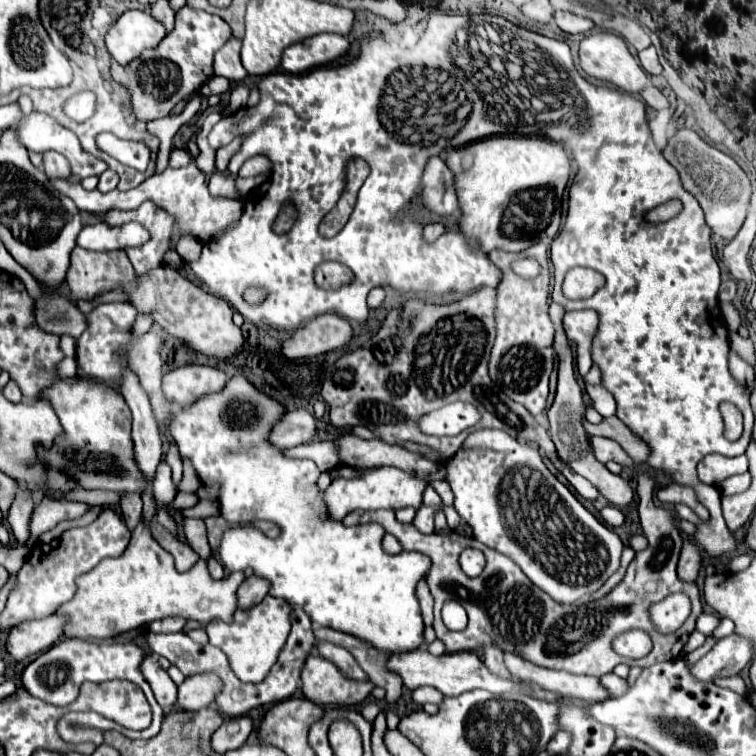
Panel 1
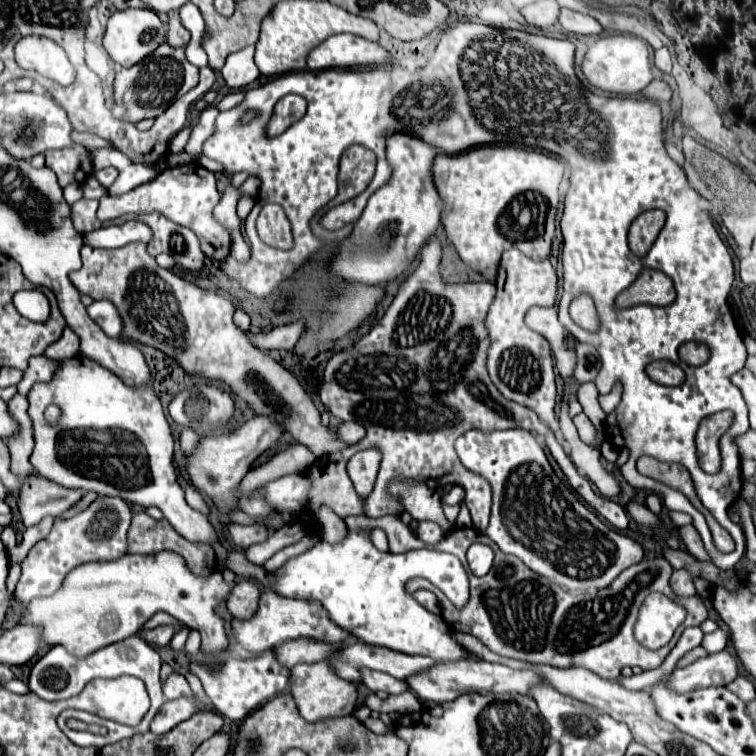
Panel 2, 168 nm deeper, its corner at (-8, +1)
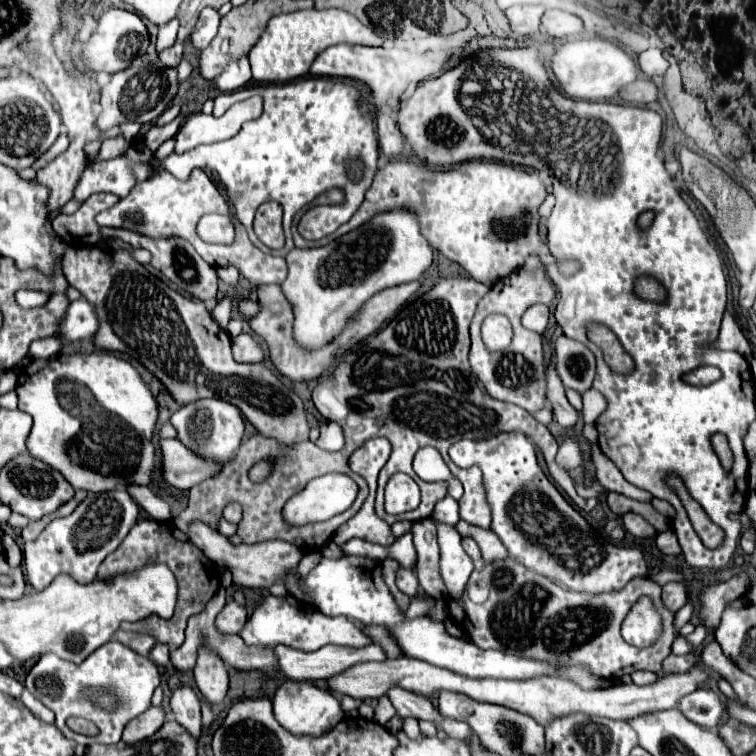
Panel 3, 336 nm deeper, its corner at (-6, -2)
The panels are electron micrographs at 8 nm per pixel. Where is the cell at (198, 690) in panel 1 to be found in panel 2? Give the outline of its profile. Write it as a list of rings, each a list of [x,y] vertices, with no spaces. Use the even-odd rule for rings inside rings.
[[[174,699],[174,701],[166,701],[160,711],[156,713],[154,721],[150,723],[150,731],[156,735],[162,735],[166,731],[170,731],[172,727],[176,727],[178,723],[186,721],[190,715],[194,715],[196,711],[202,709],[202,703],[196,699],[196,703],[188,701],[188,699]]]

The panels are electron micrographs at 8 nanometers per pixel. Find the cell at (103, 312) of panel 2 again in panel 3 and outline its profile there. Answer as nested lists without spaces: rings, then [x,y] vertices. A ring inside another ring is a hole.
[[[80,298],[76,302],[70,302],[58,336],[62,336],[66,342],[88,340],[88,338],[94,338],[96,330],[98,330],[96,312],[94,312],[92,304],[88,304],[88,300]]]

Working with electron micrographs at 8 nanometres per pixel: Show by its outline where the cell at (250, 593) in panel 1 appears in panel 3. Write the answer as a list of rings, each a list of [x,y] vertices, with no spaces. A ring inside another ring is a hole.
[[[230,600],[222,608],[222,612],[216,616],[216,626],[224,634],[238,634],[244,628],[246,618],[248,618],[246,608],[242,604],[238,604],[236,600]]]

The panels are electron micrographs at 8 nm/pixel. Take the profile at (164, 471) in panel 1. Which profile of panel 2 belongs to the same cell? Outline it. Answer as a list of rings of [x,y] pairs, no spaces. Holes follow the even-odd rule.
[[[76,355],[70,359],[62,359],[50,383],[42,381],[34,383],[26,397],[30,401],[28,415],[32,417],[34,423],[34,441],[36,441],[34,453],[30,455],[30,463],[38,473],[42,473],[42,477],[56,481],[62,487],[96,491],[98,495],[106,497],[122,497],[124,501],[142,507],[154,505],[164,513],[170,525],[188,541],[208,543],[208,545],[218,543],[218,533],[214,525],[208,521],[208,517],[194,511],[184,499],[184,491],[176,479],[176,471],[172,465],[174,441],[160,399],[154,393],[154,389],[150,389],[148,385],[138,385],[138,387],[126,385],[118,375],[110,373],[106,367],[98,365],[88,357]],[[48,405],[56,405],[62,411],[56,425],[50,425],[44,417]]]

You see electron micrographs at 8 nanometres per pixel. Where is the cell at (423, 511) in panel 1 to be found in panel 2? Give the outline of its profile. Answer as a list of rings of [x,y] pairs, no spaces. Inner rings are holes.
[[[420,521],[420,527],[418,527],[418,537],[428,543],[428,545],[436,545],[442,541],[444,533],[442,529],[438,529],[438,525],[434,525],[432,521]]]

